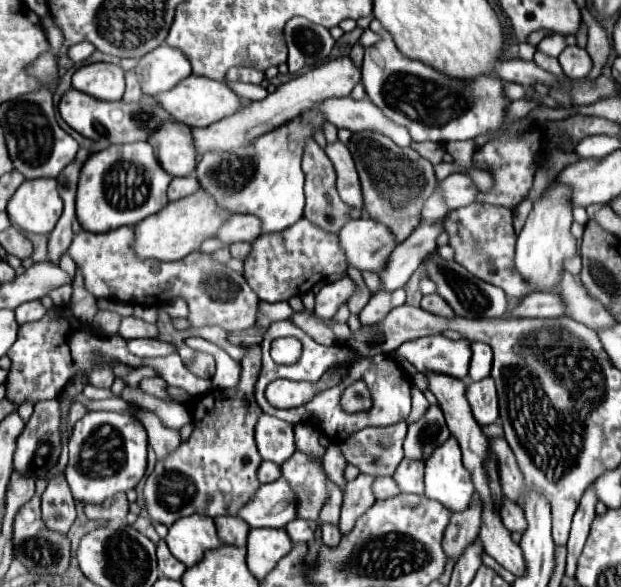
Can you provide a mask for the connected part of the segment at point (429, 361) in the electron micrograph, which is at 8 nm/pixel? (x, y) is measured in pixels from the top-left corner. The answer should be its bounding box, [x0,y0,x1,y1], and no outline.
[395,334,471,380]

